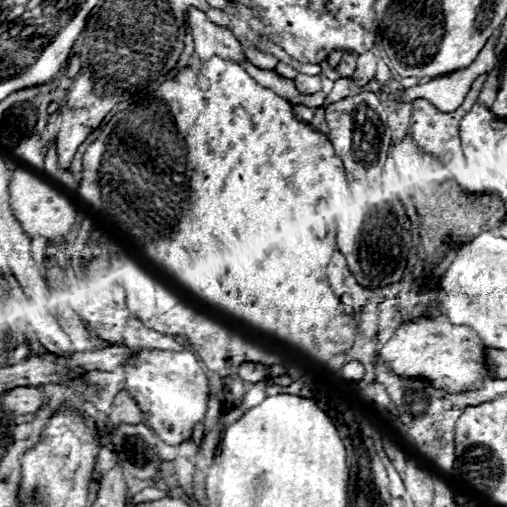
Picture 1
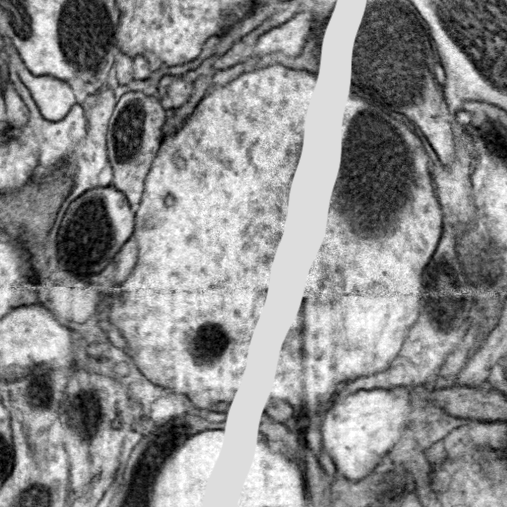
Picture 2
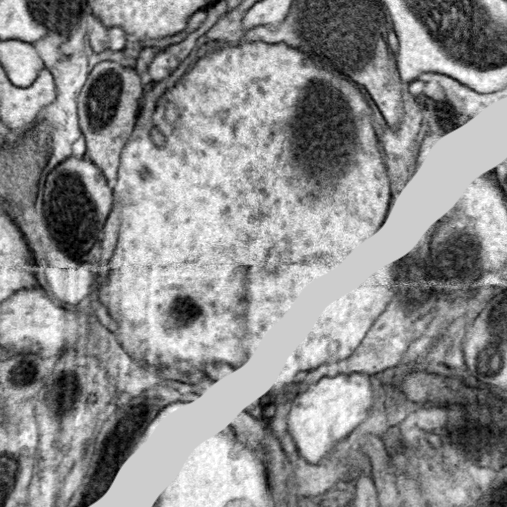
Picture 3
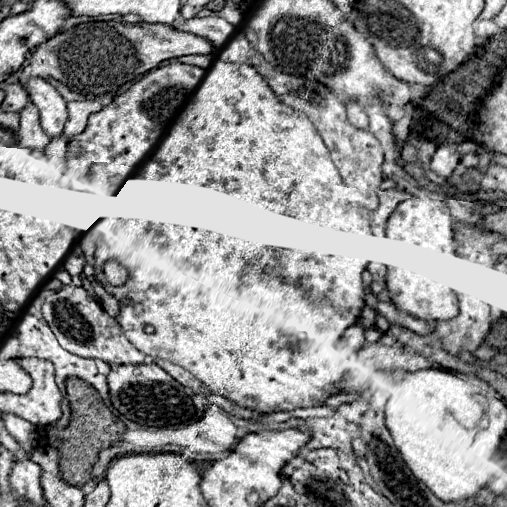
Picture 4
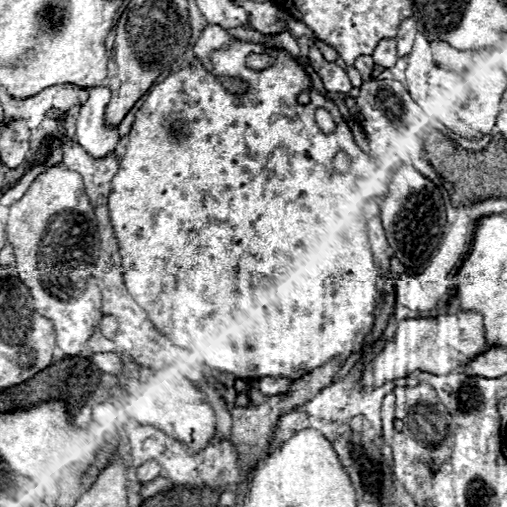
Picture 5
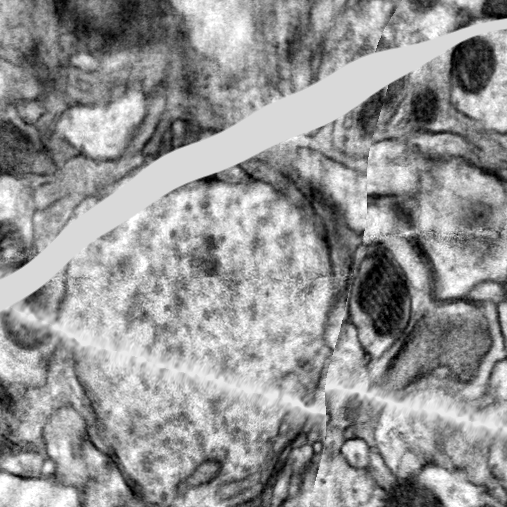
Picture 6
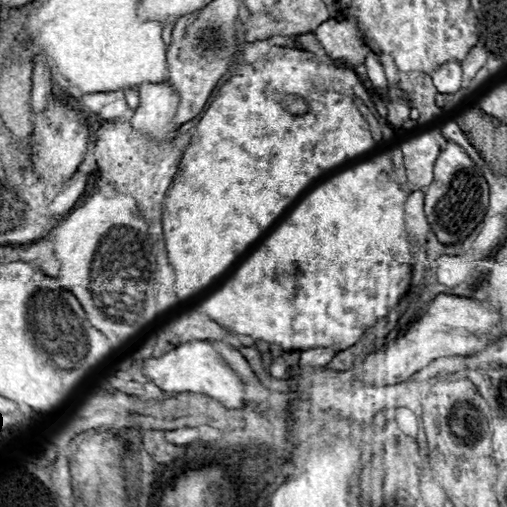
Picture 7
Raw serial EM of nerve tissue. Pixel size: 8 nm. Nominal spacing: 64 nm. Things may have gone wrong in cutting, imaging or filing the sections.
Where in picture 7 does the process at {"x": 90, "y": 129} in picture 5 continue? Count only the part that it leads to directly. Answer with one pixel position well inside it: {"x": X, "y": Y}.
{"x": 158, "y": 104}

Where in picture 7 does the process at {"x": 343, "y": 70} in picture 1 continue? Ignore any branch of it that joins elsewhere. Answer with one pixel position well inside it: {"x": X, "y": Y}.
{"x": 448, "y": 77}

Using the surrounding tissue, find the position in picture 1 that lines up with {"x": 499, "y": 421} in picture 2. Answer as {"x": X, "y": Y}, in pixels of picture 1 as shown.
{"x": 28, "y": 385}

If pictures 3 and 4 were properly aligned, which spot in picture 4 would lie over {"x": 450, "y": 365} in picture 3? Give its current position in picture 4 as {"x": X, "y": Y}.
{"x": 411, "y": 99}

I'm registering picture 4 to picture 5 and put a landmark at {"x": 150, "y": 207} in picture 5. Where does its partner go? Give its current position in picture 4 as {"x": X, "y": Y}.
{"x": 233, "y": 107}

